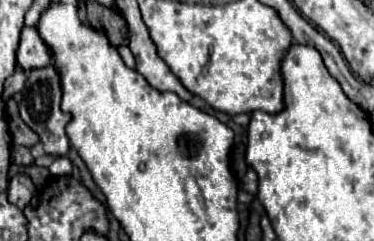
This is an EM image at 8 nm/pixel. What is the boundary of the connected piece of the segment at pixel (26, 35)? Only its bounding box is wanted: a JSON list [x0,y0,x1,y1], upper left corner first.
[17,27,51,73]

